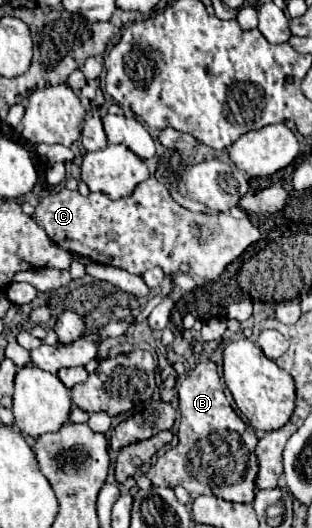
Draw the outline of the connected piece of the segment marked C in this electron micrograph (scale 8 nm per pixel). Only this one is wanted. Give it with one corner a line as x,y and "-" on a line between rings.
155,177
143,181
131,197
119,201
111,201
103,193
83,197
61,189
39,201
33,219
69,253
85,255
95,263
115,265
135,275
143,275
153,267
175,273
181,263
189,263
195,275
215,281
231,261
259,239
259,229
249,219
233,219
223,213
205,215
181,207

